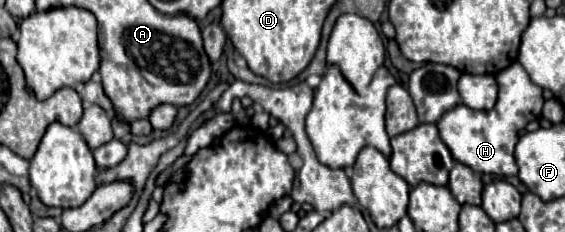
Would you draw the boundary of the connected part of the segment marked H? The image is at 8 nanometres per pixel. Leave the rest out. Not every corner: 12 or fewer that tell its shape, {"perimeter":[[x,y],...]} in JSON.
{"perimeter":[[519,62],[495,78],[497,104],[457,104],[437,128],[473,172],[515,176],[517,132],[541,116]]}

